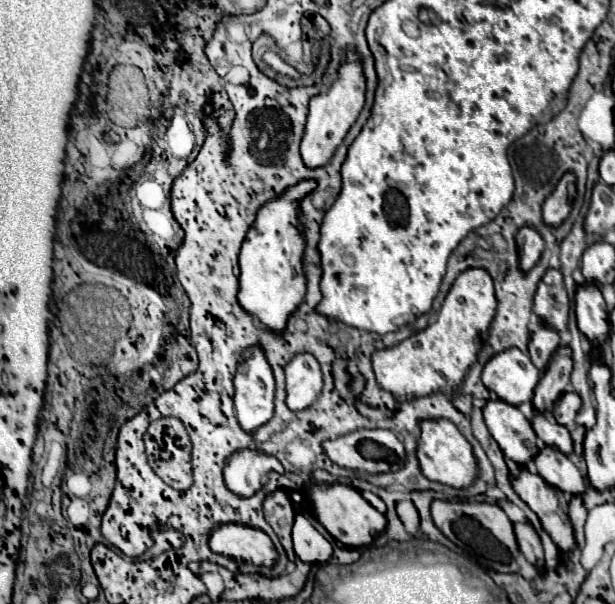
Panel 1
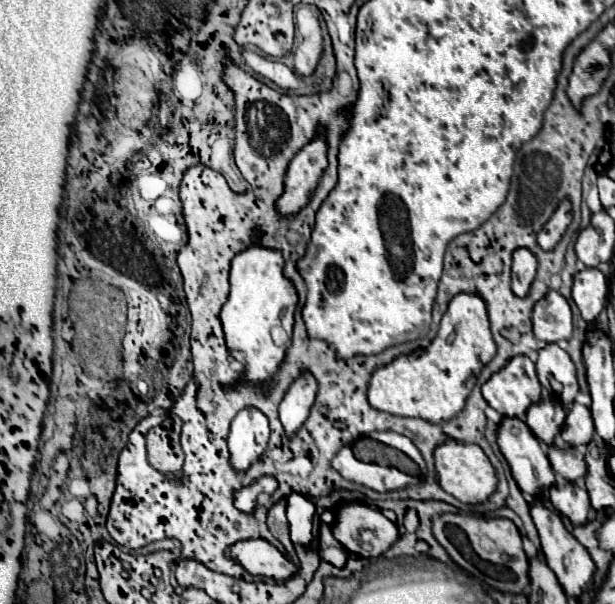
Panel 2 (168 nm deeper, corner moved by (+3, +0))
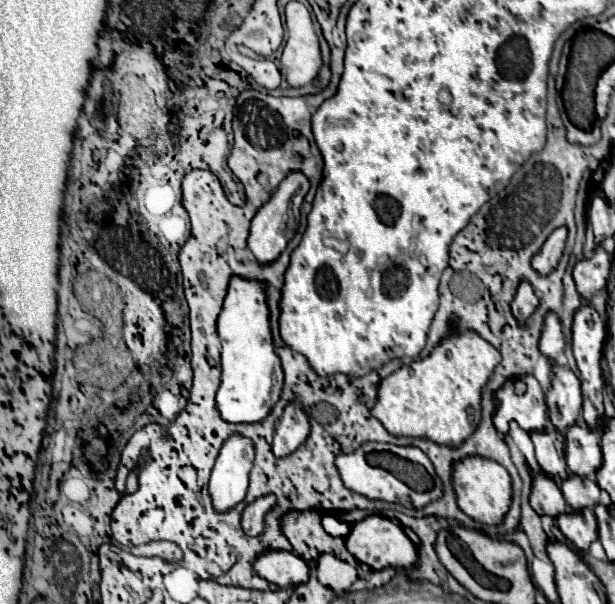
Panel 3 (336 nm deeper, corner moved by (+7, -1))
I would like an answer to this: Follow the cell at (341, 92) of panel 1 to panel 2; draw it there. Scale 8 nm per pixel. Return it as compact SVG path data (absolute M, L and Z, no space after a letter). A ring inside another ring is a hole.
M317 133L289 163L285 177L285 191L277 201L283 215L295 215L309 203L309 195L319 183L327 167L327 139Z

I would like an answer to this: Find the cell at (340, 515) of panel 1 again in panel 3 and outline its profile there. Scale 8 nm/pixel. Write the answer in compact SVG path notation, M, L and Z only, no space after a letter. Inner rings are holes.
M369 516L357 524L353 524L351 534L345 538L347 550L361 562L367 564L373 570L385 570L385 568L403 568L411 570L417 564L417 546L409 540L409 536L403 532L401 524L383 518L383 516Z

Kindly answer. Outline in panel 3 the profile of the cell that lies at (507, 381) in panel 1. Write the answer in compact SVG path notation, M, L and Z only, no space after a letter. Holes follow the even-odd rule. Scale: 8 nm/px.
M529 374L525 376L525 394L517 396L513 384L505 384L501 392L497 392L497 412L493 416L493 424L501 434L509 432L509 422L517 422L525 432L543 432L547 428L547 404L539 382Z

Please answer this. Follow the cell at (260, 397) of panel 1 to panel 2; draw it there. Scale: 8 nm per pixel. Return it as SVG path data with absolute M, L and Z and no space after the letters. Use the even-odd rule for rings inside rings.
M245 407L231 421L229 451L231 463L237 471L245 471L261 457L269 441L269 419L257 407Z

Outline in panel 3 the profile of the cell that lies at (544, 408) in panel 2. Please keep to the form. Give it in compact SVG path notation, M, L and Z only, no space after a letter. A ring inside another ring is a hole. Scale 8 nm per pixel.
M557 430L547 432L531 432L531 440L535 446L535 460L541 472L551 478L567 478L567 464L565 464L565 438Z

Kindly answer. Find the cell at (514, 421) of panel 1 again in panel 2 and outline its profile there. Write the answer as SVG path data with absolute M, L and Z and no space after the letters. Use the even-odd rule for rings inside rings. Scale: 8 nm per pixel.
M503 417L503 421L499 423L497 427L497 445L503 453L503 457L507 459L509 463L509 469L511 469L511 475L513 479L517 481L519 489L529 495L529 497L535 497L539 493L543 493L545 489L549 489L553 483L555 483L555 473L551 469L551 463L547 459L547 455L543 453L541 449L541 443L537 441L537 437L533 435L533 431L529 431L527 423L521 421L521 419L513 419L513 417ZM511 427L519 427L519 435L513 435L511 433Z

